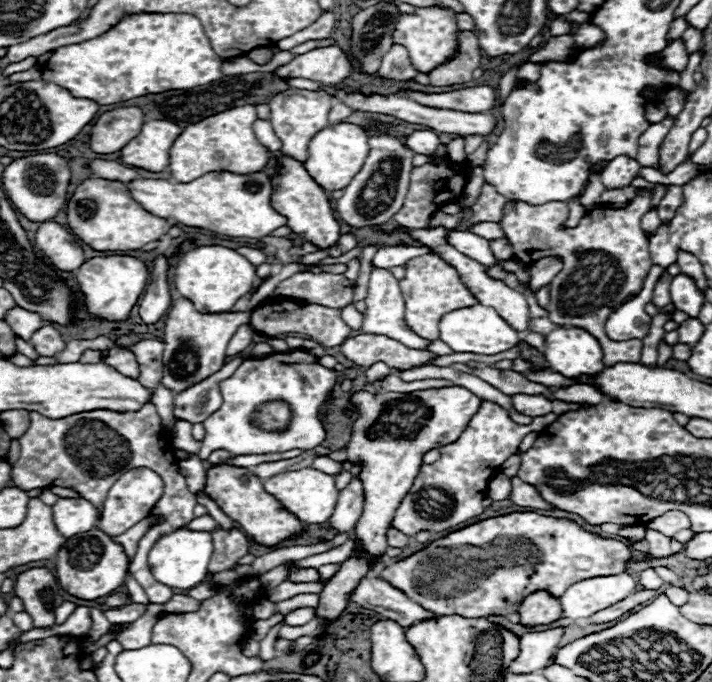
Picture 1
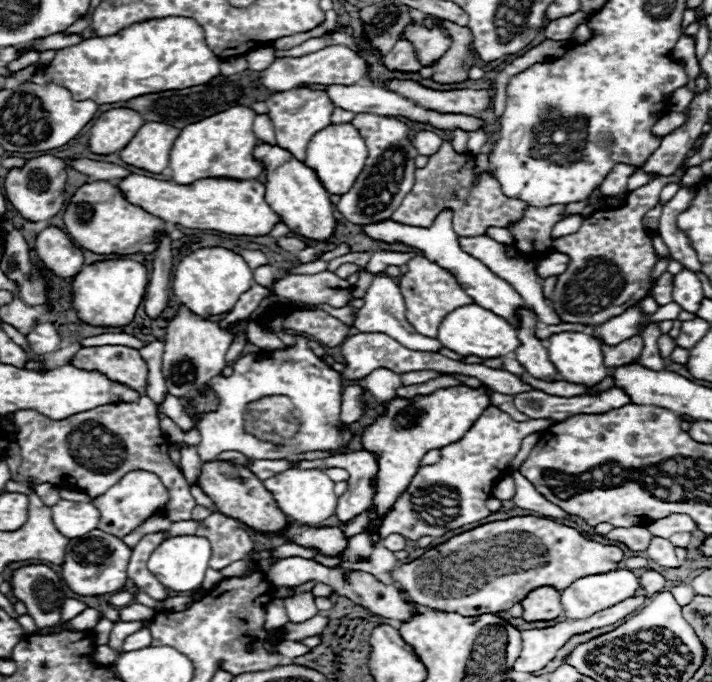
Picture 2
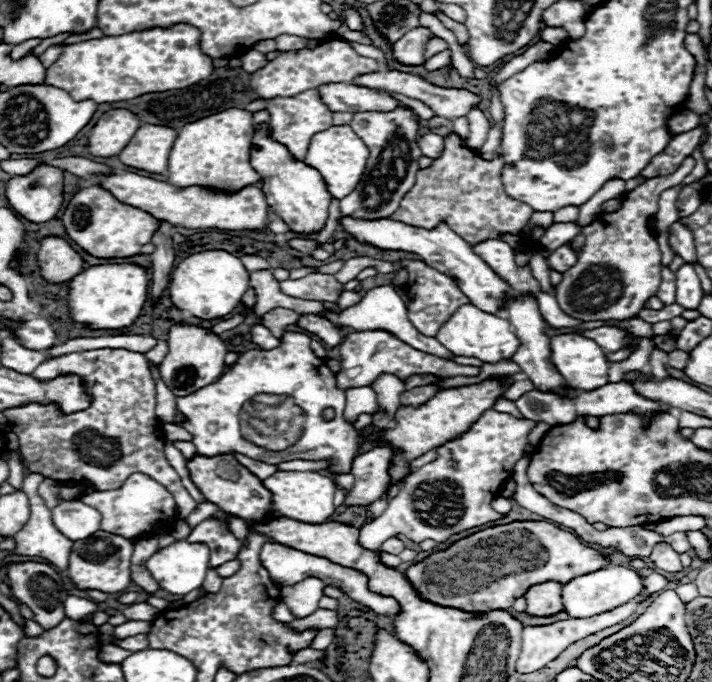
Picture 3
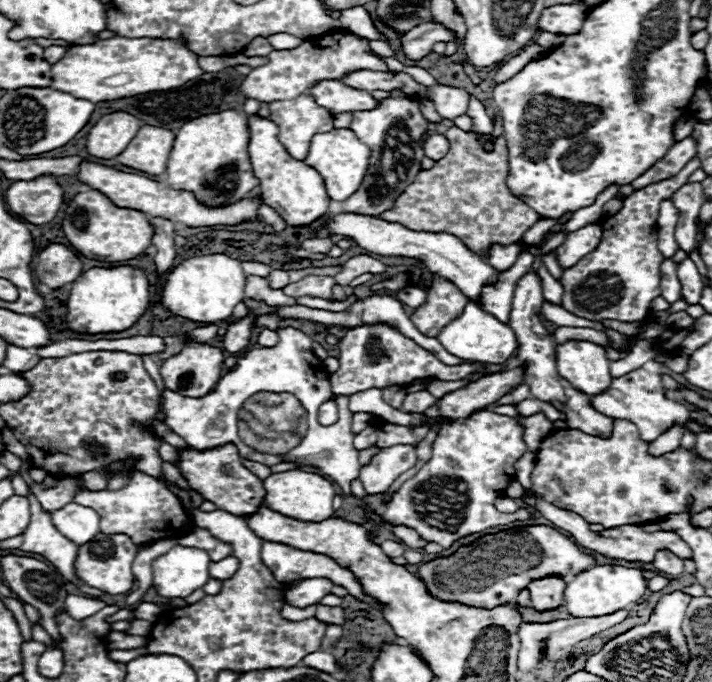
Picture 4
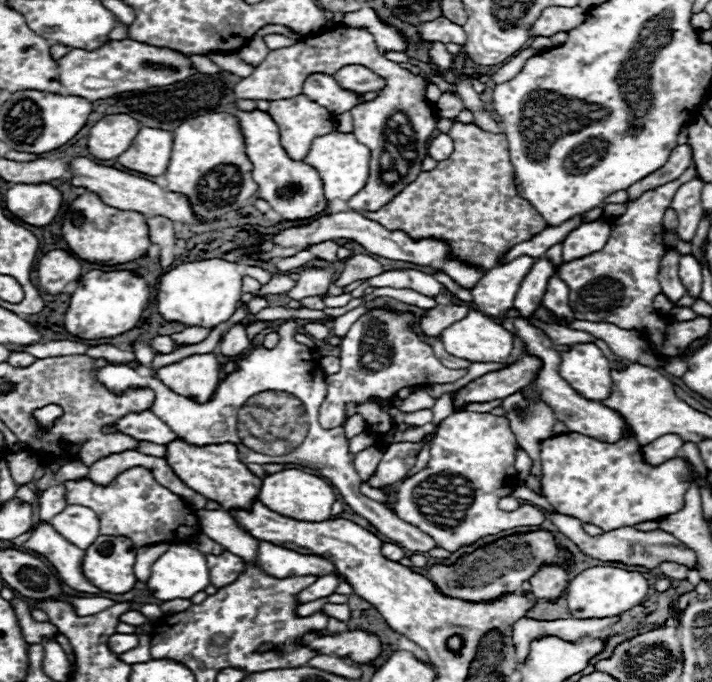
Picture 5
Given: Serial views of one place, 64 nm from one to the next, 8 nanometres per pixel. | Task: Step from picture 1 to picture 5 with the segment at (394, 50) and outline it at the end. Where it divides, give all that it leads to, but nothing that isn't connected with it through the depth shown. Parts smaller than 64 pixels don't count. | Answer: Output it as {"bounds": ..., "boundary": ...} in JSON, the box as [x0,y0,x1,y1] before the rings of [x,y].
{"bounds":[418,16,466,46],"boundary":[[[442,16],[418,26],[418,34],[420,34],[422,42],[444,42],[444,44],[456,42],[462,46],[466,40],[464,30],[458,24],[450,22],[448,18],[442,18]]]}

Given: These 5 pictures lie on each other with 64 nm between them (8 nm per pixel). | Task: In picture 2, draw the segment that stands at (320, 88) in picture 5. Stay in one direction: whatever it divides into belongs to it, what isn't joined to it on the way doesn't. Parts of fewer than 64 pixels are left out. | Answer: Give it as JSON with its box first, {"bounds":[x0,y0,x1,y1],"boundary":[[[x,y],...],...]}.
{"bounds":[324,84,484,130],"boundary":[[[334,84],[334,86],[326,86],[324,90],[328,94],[328,98],[332,100],[332,104],[336,108],[344,108],[344,110],[350,110],[354,114],[358,112],[370,112],[370,114],[384,114],[384,116],[404,116],[412,122],[428,122],[436,128],[462,128],[462,130],[476,130],[478,126],[484,126],[482,120],[474,118],[474,116],[454,116],[454,114],[438,114],[438,112],[432,112],[432,110],[424,110],[420,106],[416,106],[414,102],[402,98],[400,94],[396,92],[390,92],[390,90],[384,90],[384,88],[378,88],[378,86],[372,86],[372,84],[352,84],[352,86],[342,86],[342,84]]]}

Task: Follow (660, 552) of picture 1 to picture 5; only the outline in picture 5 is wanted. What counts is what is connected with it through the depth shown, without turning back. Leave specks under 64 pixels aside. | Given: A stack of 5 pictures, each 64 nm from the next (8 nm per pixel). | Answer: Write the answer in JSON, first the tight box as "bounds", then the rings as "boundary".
{"bounds":[660,564,688,580],"boundary":[[[662,564],[660,572],[672,580],[686,580],[686,574],[688,574],[688,568],[682,568],[680,564]]]}

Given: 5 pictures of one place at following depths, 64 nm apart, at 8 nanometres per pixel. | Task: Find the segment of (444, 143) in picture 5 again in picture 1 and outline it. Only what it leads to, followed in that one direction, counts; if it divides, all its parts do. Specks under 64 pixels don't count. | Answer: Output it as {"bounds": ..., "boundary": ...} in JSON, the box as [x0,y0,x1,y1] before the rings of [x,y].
{"bounds":[406,130,440,156],"boundary":[[[416,130],[414,134],[410,134],[406,138],[406,144],[416,152],[416,154],[426,154],[430,156],[438,146],[440,146],[440,138],[436,132],[432,130]]]}

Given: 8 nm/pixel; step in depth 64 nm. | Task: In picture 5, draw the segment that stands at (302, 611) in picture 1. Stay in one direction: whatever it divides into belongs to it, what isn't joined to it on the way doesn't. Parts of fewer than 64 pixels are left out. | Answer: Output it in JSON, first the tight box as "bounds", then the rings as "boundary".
{"bounds":[298,572,342,602],"boundary":[[[332,572],[332,574],[328,574],[328,576],[320,576],[320,578],[318,578],[310,588],[306,588],[306,592],[302,592],[298,598],[300,598],[302,602],[312,602],[312,600],[316,600],[316,598],[330,596],[330,594],[336,592],[336,588],[338,588],[340,582],[342,582],[342,580],[340,580],[340,576],[338,576],[336,572]]]}

